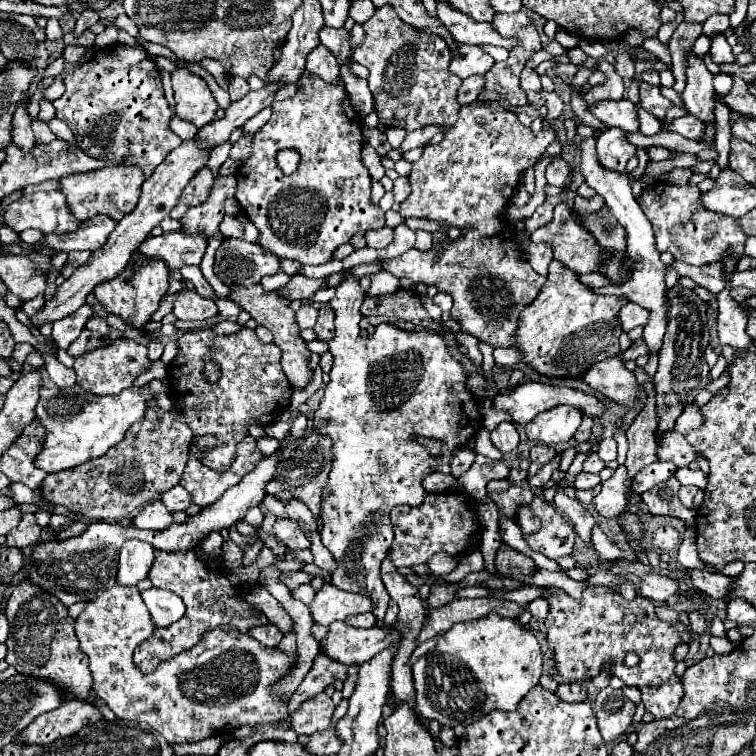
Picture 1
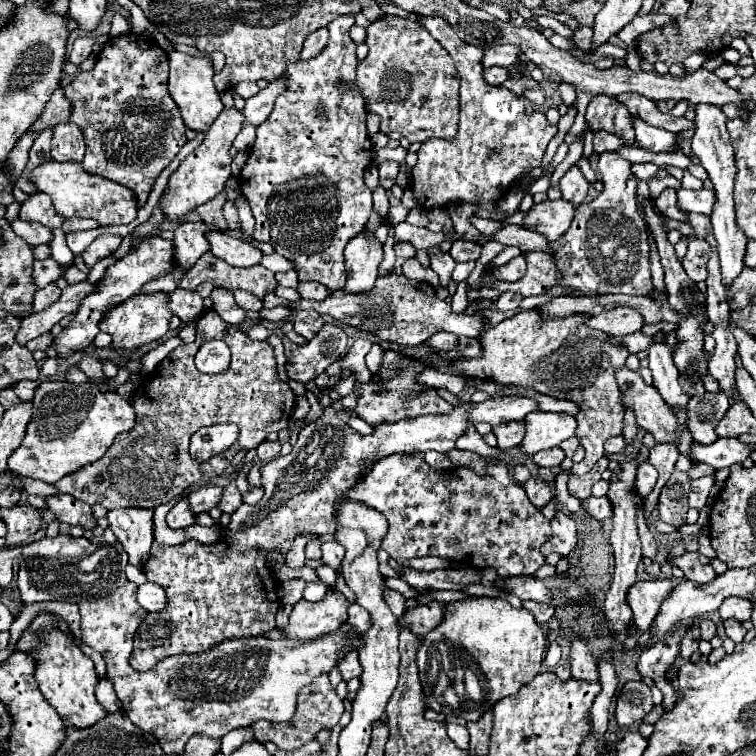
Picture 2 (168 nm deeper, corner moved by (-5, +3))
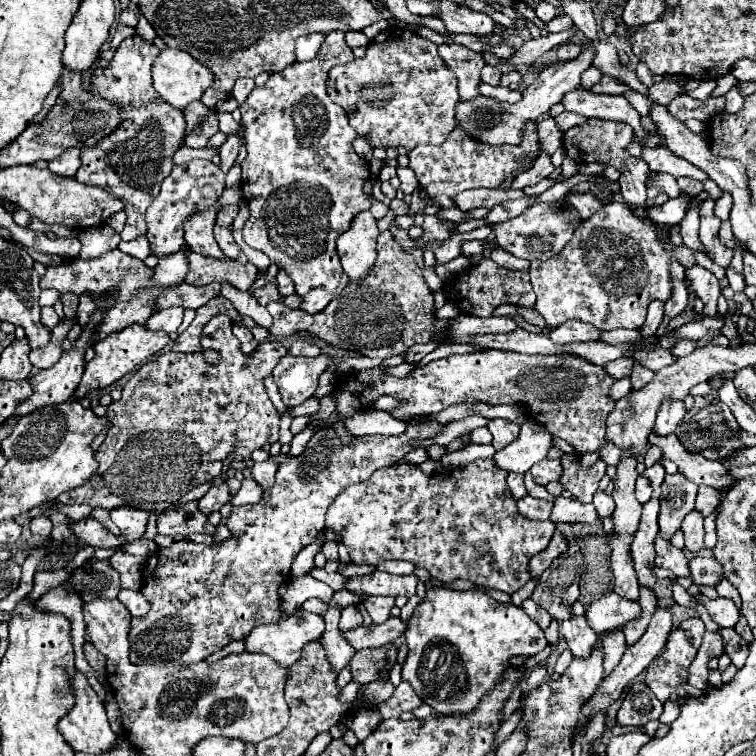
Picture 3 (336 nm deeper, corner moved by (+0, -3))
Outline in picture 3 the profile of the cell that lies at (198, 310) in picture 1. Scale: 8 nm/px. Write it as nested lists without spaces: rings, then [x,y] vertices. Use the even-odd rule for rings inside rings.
[[[167,308],[167,312],[155,312],[145,322],[145,328],[151,332],[163,330],[167,334],[173,334],[173,332],[177,332],[181,322],[183,322],[183,308]]]

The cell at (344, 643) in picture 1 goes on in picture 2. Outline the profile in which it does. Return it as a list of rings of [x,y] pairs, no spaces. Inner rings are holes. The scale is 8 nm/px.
[[[126,582],[110,596],[98,598],[94,602],[86,600],[78,604],[82,616],[80,642],[102,654],[106,662],[106,678],[114,684],[122,710],[136,726],[154,734],[162,742],[166,754],[182,754],[186,742],[192,736],[222,738],[226,732],[242,726],[250,726],[258,720],[270,720],[270,722],[290,720],[296,710],[298,692],[310,682],[314,682],[320,674],[330,672],[346,654],[350,654],[352,650],[360,650],[364,646],[364,636],[352,626],[348,626],[348,622],[344,622],[334,632],[328,632],[326,636],[314,640],[296,640],[296,638],[270,640],[264,636],[232,638],[220,642],[218,646],[214,646],[214,650],[206,650],[202,654],[168,656],[162,662],[158,662],[152,670],[136,672],[130,666],[128,658],[133,652],[134,634],[148,616],[148,612],[136,600],[136,588],[138,586],[134,582]]]

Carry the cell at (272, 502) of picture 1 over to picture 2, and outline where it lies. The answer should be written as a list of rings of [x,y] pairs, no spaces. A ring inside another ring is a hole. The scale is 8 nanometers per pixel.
[[[334,540],[322,544],[322,560],[324,560],[328,566],[332,566],[334,570],[338,570],[340,564],[342,564],[342,558],[344,558],[342,544],[338,544],[338,542],[334,542]]]

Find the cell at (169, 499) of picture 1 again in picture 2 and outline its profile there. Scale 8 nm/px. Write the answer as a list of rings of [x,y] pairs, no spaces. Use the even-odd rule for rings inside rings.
[[[196,484],[194,490],[186,498],[190,502],[190,510],[198,514],[198,512],[212,510],[218,504],[220,496],[222,496],[222,488],[220,486],[202,486],[202,484]]]

